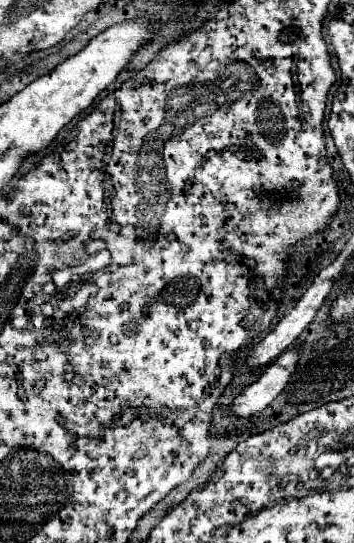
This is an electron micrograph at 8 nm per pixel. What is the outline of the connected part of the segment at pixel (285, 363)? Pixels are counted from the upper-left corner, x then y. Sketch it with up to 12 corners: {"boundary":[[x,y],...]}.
{"boundary":[[299,348],[283,352],[233,400],[247,418],[265,410],[295,372]]}

